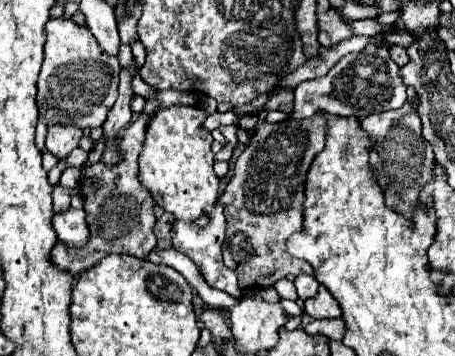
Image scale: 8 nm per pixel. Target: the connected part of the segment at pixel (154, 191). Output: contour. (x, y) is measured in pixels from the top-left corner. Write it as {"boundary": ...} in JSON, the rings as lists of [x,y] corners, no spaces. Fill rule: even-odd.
{"boundary":[[[161,106],[147,122],[143,150],[139,154],[139,182],[151,192],[153,200],[167,212],[175,214],[173,226],[173,248],[189,256],[205,282],[217,290],[223,290],[231,296],[241,296],[237,286],[237,276],[223,264],[221,244],[225,240],[225,216],[217,206],[219,198],[219,180],[213,172],[213,136],[203,122],[207,112],[199,106]],[[207,212],[211,222],[207,228],[199,228],[193,222]]]}

